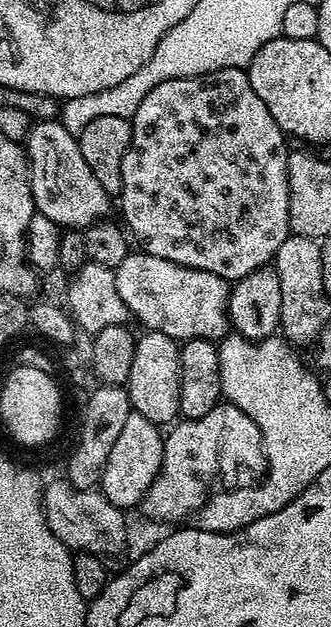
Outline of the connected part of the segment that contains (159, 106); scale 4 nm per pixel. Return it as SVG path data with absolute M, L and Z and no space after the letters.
M227 67L211 71L205 75L195 75L174 81L162 81L162 85L154 85L150 93L146 93L142 105L132 114L132 136L126 149L126 157L122 157L122 189L118 196L118 211L124 214L122 223L130 232L131 238L140 242L139 250L145 255L162 257L166 261L174 261L183 267L202 269L206 273L214 273L225 281L235 281L246 277L254 269L271 264L276 258L282 241L289 237L288 218L290 217L290 193L288 192L288 153L284 130L270 117L262 97L254 93L254 85L250 85L247 70L243 67Z

